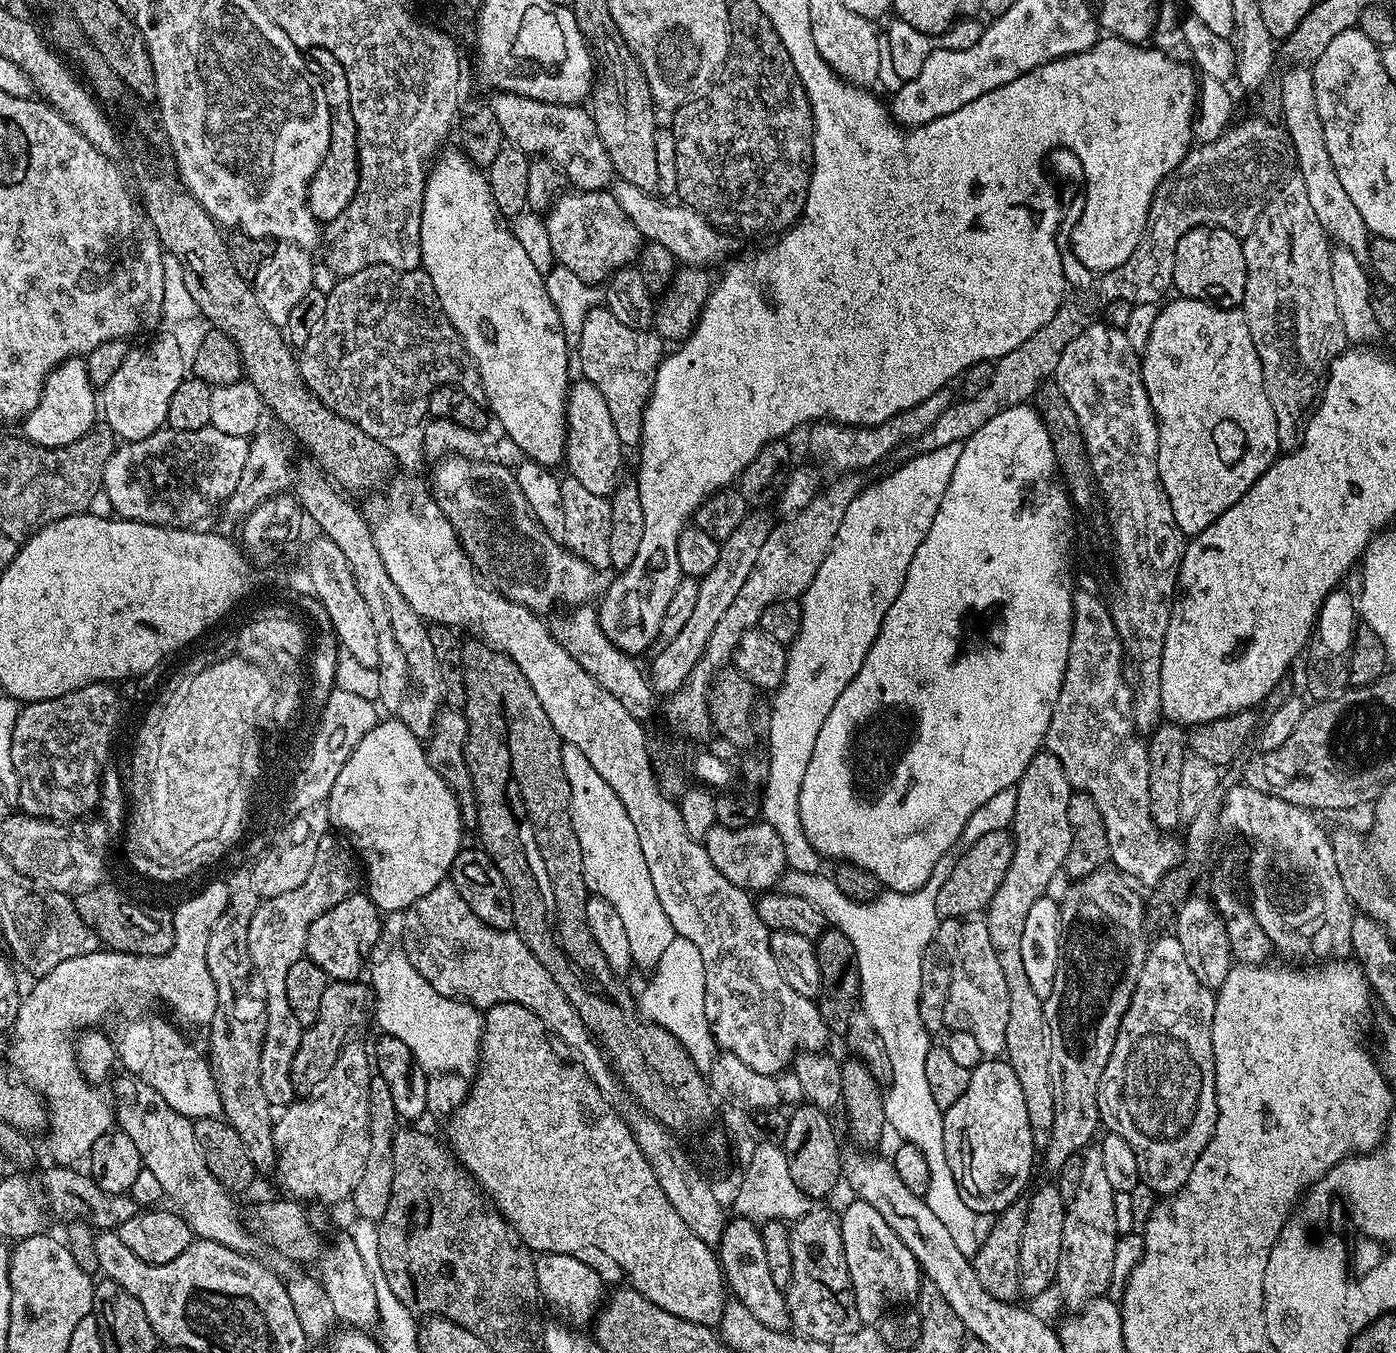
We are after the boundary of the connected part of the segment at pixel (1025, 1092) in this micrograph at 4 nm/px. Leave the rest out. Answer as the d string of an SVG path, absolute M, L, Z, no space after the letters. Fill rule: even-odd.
M1041 750L1030 758L1030 766L1022 774L1022 778L1014 786L1018 806L1014 806L1011 834L1014 854L1010 862L1010 870L1006 870L1006 878L1002 878L1002 886L994 890L994 898L990 898L986 909L986 919L990 930L990 942L994 942L994 954L998 954L998 966L1002 966L1002 974L1006 974L1006 990L1010 994L1010 1018L1006 1021L1006 1042L1003 1055L1008 1064L1018 1074L1018 1082L1022 1086L1022 1099L1026 1102L1026 1115L1030 1117L1032 1141L1037 1149L1044 1149L1050 1142L1050 1130L1054 1126L1054 1094L1050 1078L1050 1038L1044 1017L1044 1001L1034 994L1030 986L1030 978L1026 978L1026 970L1022 967L1022 929L1026 926L1026 914L1030 914L1030 906L1045 896L1050 878L1059 868L1063 868L1064 859L1070 850L1070 818L1066 818L1066 810L1070 806L1073 787L1069 784L1062 770L1062 762L1054 758L1046 750Z

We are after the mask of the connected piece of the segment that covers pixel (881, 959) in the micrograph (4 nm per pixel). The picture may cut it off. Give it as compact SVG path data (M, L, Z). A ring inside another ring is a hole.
M949 854L943 856L934 866L930 878L921 888L913 892L881 891L879 896L872 900L855 900L842 890L838 890L835 879L831 875L824 876L823 871L814 874L806 874L802 870L788 870L780 877L779 891L786 894L798 894L804 896L810 902L814 902L817 912L829 925L835 926L850 938L854 945L854 954L858 958L858 974L860 975L860 999L862 1011L868 1015L870 1022L874 1022L874 1030L882 1037L886 1045L886 1054L890 1058L890 1070L892 1079L884 1092L884 1118L889 1129L892 1128L900 1135L899 1139L905 1144L918 1146L926 1157L930 1169L930 1190L926 1190L924 1201L934 1210L934 1215L946 1226L946 1230L954 1238L958 1250L969 1258L975 1256L980 1249L981 1237L976 1236L976 1220L978 1213L970 1210L966 1202L962 1202L962 1194L958 1182L954 1182L954 1174L950 1170L950 1162L946 1162L946 1142L944 1141L944 1114L942 1109L934 1102L930 1094L930 1085L926 1083L926 1054L930 1047L930 1034L920 1017L920 991L922 990L922 958L926 946L930 946L932 935L936 933L938 917L936 903L938 902L938 890L950 878L950 870L956 865L956 856Z

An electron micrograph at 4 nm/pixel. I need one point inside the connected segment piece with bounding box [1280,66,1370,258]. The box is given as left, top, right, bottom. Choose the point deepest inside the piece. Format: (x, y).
(1339, 217)

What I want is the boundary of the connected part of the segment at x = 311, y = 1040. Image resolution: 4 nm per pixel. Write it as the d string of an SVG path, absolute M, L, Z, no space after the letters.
M337 980L329 982L326 994L322 994L322 1006L318 1006L318 1018L301 1031L298 1042L298 1054L294 1054L292 1081L297 1093L307 1098L319 1088L320 1083L334 1070L334 1062L338 1062L340 1051L349 1043L348 1027L352 1024L352 1000L361 1000L371 1005L374 1000L369 985L355 980Z

